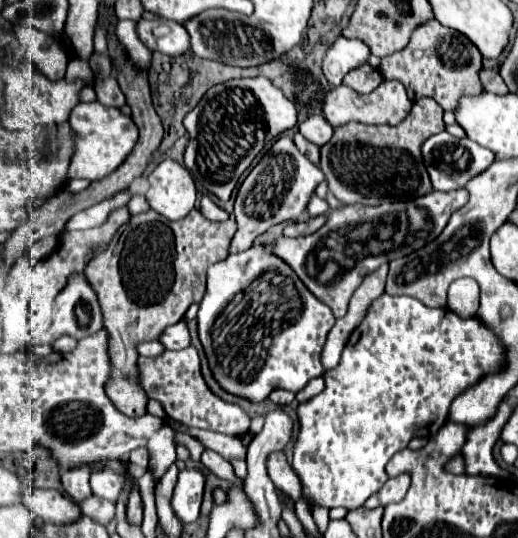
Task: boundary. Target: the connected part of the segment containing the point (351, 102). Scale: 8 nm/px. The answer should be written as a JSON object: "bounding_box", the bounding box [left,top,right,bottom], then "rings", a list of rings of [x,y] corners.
{"bounding_box":[323,81,411,127],"rings":[[[383,81],[373,93],[369,95],[361,95],[345,85],[339,85],[335,87],[331,93],[327,93],[327,101],[323,103],[323,113],[325,113],[325,119],[333,125],[333,127],[339,127],[339,125],[345,125],[345,123],[351,123],[351,121],[359,121],[359,123],[369,123],[369,125],[399,125],[411,111],[411,101],[405,93],[405,87],[399,85],[399,81]]]}

